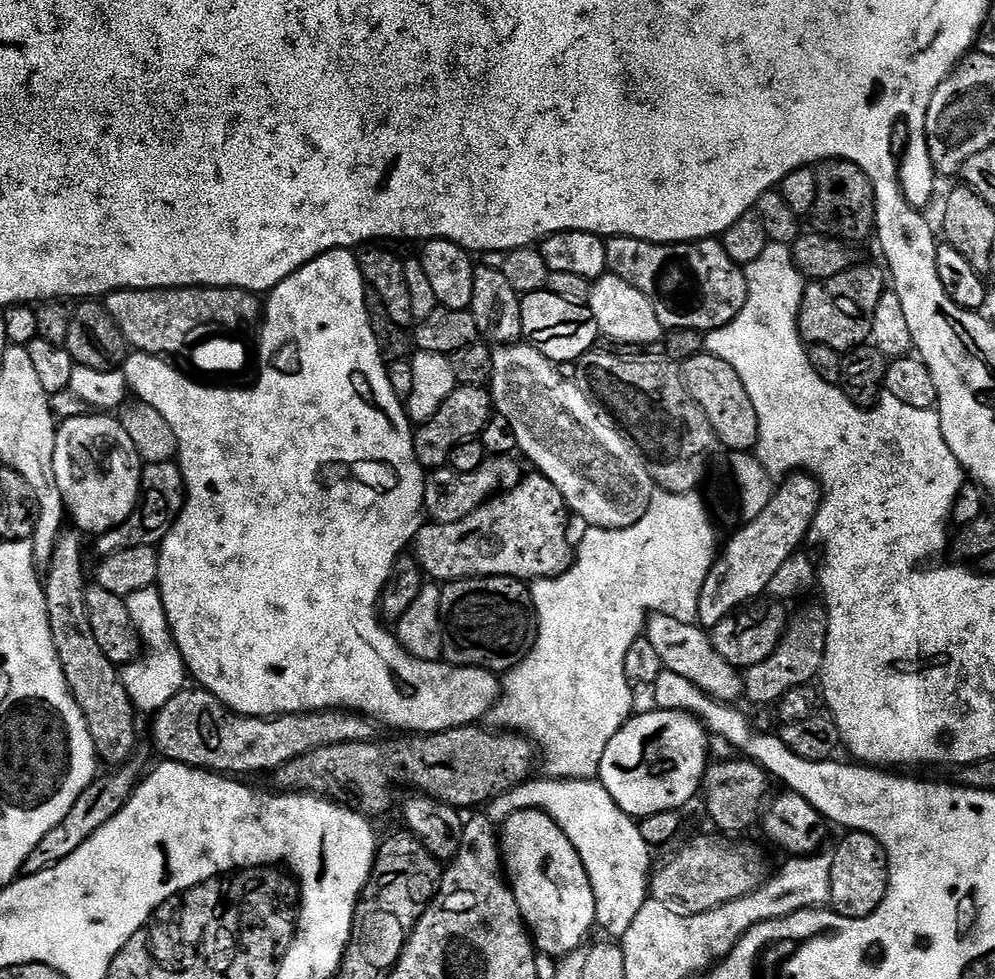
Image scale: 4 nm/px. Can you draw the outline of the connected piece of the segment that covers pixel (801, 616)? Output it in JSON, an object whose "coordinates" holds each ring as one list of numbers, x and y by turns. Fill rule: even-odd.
{"coordinates":[[823,607,804,608,791,617,788,630,778,650,766,658,766,662,758,662,758,666,747,669,743,673,744,696,756,704,772,704,784,695,795,693,803,684,821,675,824,667,824,651,828,641,828,613]]}

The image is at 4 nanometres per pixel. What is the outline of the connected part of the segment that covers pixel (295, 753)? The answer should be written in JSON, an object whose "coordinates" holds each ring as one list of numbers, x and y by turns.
{"coordinates":[[199,686,185,687,160,712,155,713,152,724,152,740,165,761,185,764,191,768,211,770,217,774,240,774,236,772,268,772,286,766,302,754,310,754,315,748,334,746,346,742,372,742,377,739,378,725,375,720,361,716,359,712,333,710,331,712,300,712,296,716,239,716,227,708,214,694,205,692]]}

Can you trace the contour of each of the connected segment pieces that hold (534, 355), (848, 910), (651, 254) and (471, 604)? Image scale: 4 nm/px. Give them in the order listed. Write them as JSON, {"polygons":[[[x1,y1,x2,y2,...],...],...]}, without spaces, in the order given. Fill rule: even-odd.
{"polygons":[[[527,342,497,347,492,353,490,381,495,411,499,415,501,412,508,419,506,424,516,436,517,449,528,455,529,462,536,467,533,469,539,475,558,486,558,490,564,495,565,505,575,515,577,512,585,520,585,525,610,530,634,526,639,520,646,518,654,499,654,481,649,465,625,433,609,419,605,409,587,391,584,393,574,381,567,380,560,372,563,371]],[[849,831,836,852,831,853,830,870,831,911,846,918,866,918,882,906,888,893,888,855,883,846,865,832]],[[613,236,607,245,608,267,615,275,642,290,642,294,652,297,653,301,672,307,676,316,663,317,665,329,689,328,707,334,734,322,742,306,746,306,745,269,732,261,719,239,691,244,655,244,629,236]],[[477,576,471,580,453,580,443,585,440,594,440,614,444,617,444,656,447,663,457,664,460,668,484,668,488,672,507,674,518,667,536,644,536,636,540,632,540,621,536,619,536,607,532,601,532,589,523,580,512,576]]]}

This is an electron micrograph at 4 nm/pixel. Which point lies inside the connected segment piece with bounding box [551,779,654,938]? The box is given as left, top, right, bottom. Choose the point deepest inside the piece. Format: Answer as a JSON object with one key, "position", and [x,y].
{"position":[616,858]}

